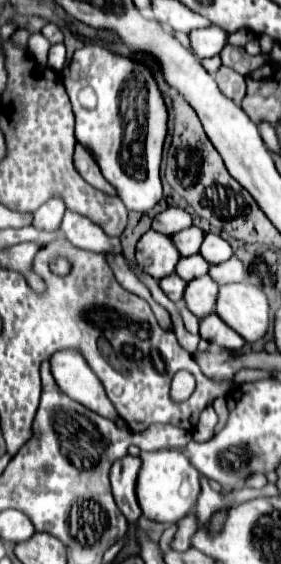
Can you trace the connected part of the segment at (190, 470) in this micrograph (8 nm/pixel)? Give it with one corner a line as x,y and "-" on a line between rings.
157,450
157,452
141,452
141,470
137,476
137,502
143,510
143,516
155,522
173,524
187,516
189,510
195,508
199,488
199,472
191,466
187,456
181,450

